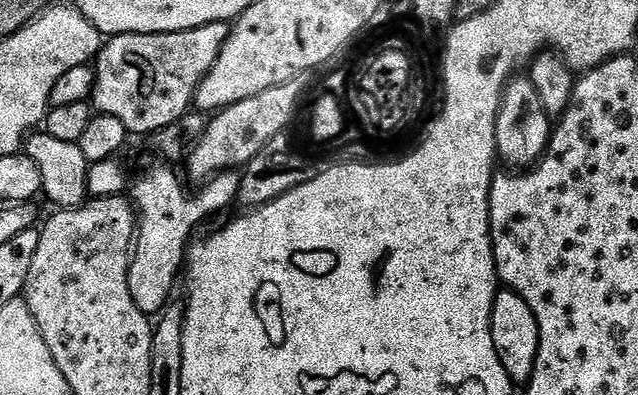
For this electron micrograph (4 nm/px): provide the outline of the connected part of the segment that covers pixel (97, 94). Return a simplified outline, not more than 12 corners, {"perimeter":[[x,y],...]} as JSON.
{"perimeter":[[231,27],[114,35],[94,112],[152,137],[190,114]]}

